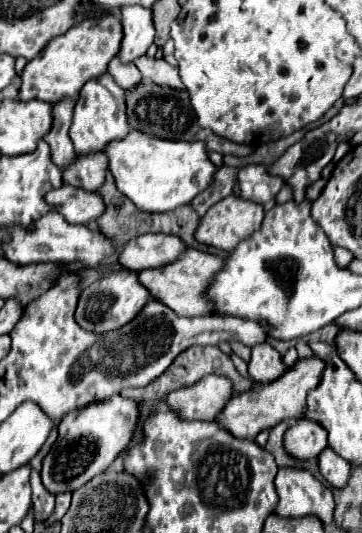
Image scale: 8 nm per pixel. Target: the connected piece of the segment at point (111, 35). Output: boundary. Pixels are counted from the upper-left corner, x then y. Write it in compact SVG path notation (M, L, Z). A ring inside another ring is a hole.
M102 16L98 20L84 20L74 24L66 34L56 36L48 46L30 60L22 72L20 100L44 100L54 104L60 96L78 98L82 86L104 74L110 60L118 54L122 42L122 22L118 16Z

